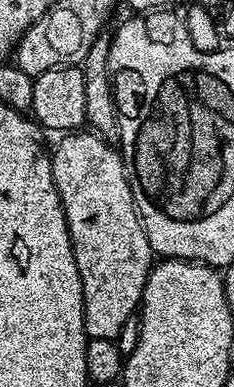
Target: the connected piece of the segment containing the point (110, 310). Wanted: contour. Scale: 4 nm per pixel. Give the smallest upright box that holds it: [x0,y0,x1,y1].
[51,130,154,340]

